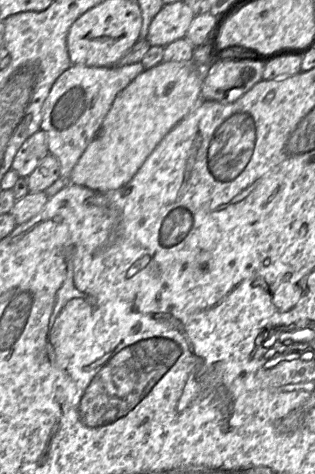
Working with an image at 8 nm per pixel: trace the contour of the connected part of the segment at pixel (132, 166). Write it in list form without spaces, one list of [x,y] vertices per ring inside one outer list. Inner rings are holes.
[[[164,62],[145,69],[115,97],[96,137],[71,170],[68,182],[92,190],[114,190],[129,182],[164,136],[201,100],[204,70],[189,62]]]

